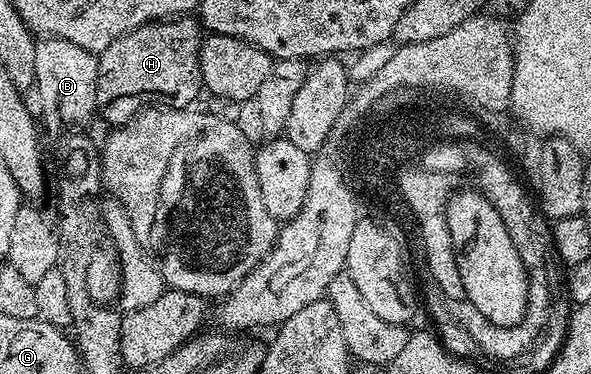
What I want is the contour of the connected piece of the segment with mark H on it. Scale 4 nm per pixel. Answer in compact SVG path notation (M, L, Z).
M175 16L167 20L152 21L136 30L121 35L105 50L98 54L98 83L96 84L96 107L99 116L109 121L109 126L119 127L132 120L138 112L136 101L159 103L169 109L187 109L199 93L202 93L200 80L200 42L202 26L195 16Z

